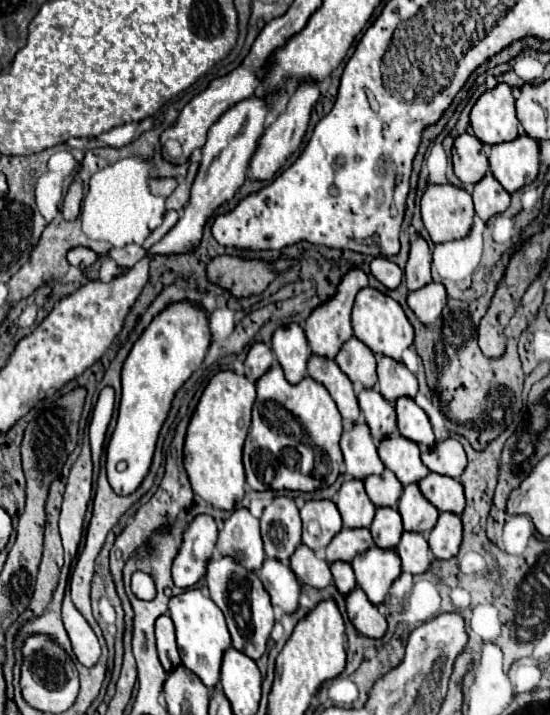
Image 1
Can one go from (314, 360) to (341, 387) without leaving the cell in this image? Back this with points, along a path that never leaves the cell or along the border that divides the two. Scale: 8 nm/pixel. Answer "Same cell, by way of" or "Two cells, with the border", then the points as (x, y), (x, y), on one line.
Same cell, by way of (331, 368)

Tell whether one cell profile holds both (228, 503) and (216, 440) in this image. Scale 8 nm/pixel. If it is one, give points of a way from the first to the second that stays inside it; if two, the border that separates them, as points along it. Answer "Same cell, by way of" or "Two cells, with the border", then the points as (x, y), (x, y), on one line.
Same cell, by way of (225, 471)

